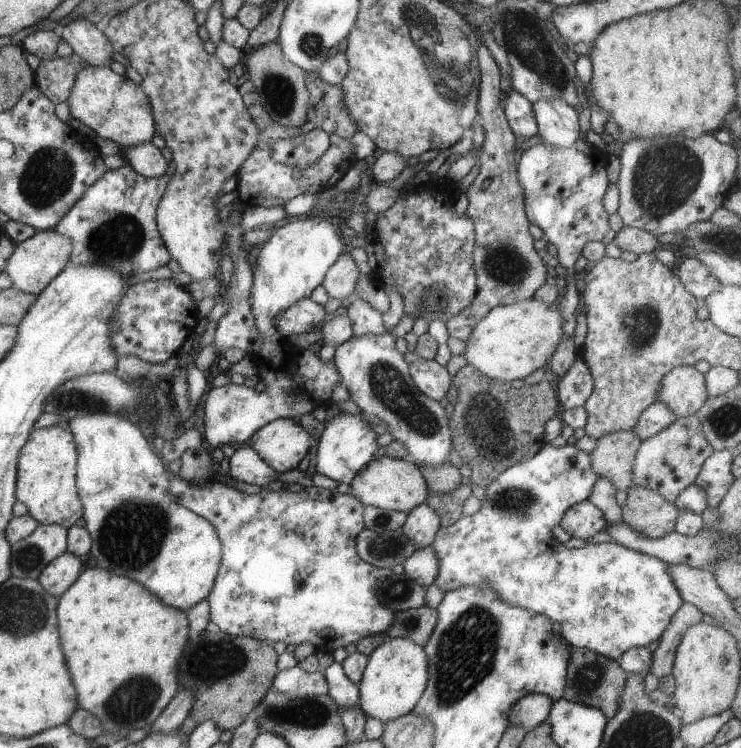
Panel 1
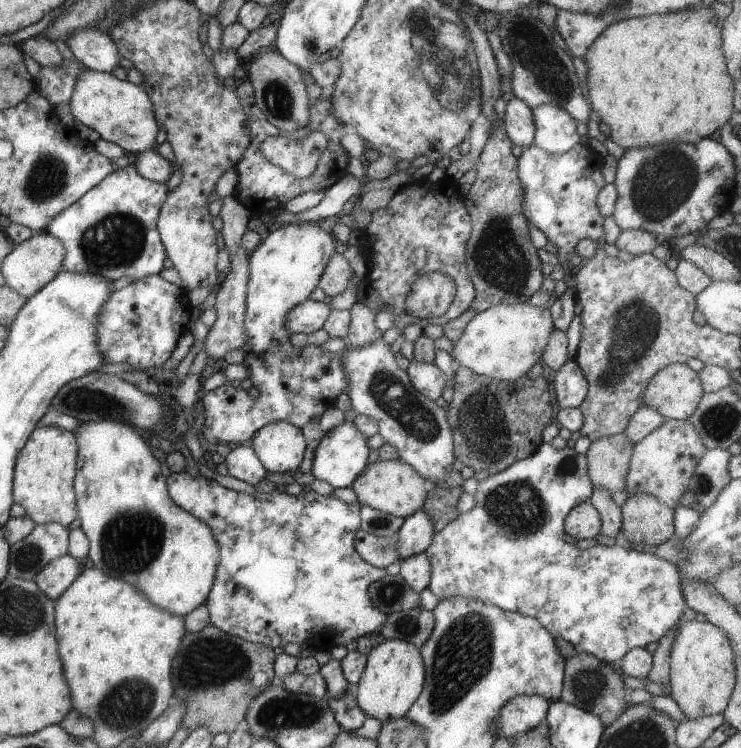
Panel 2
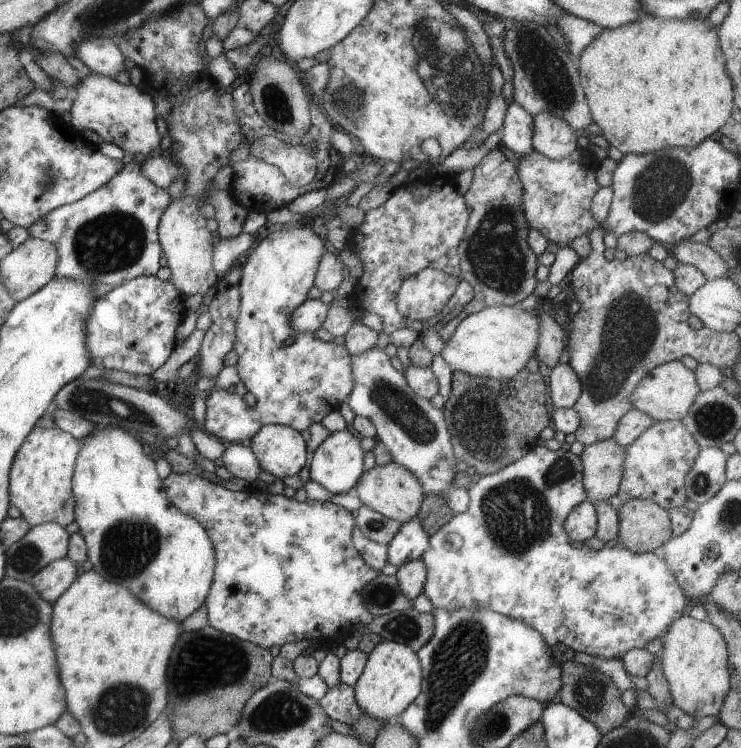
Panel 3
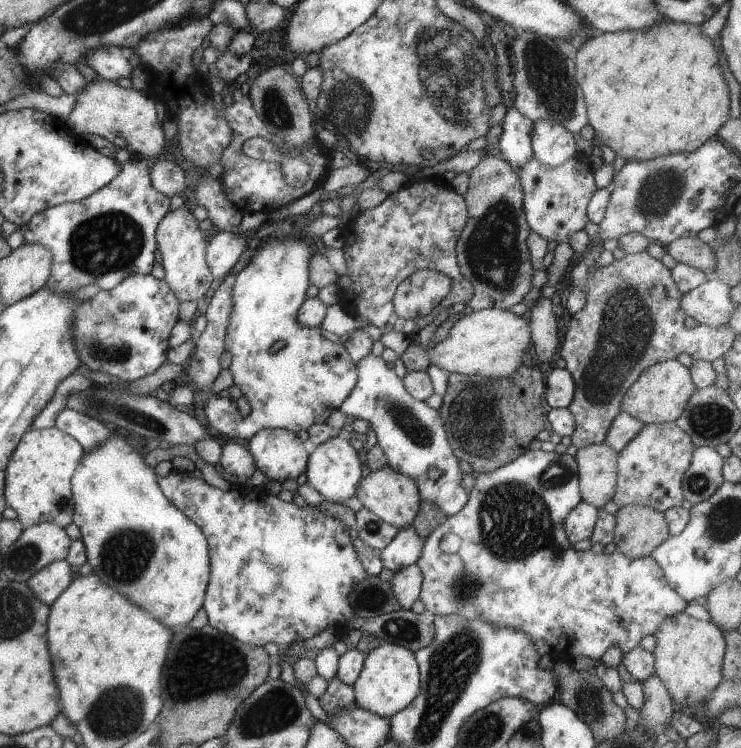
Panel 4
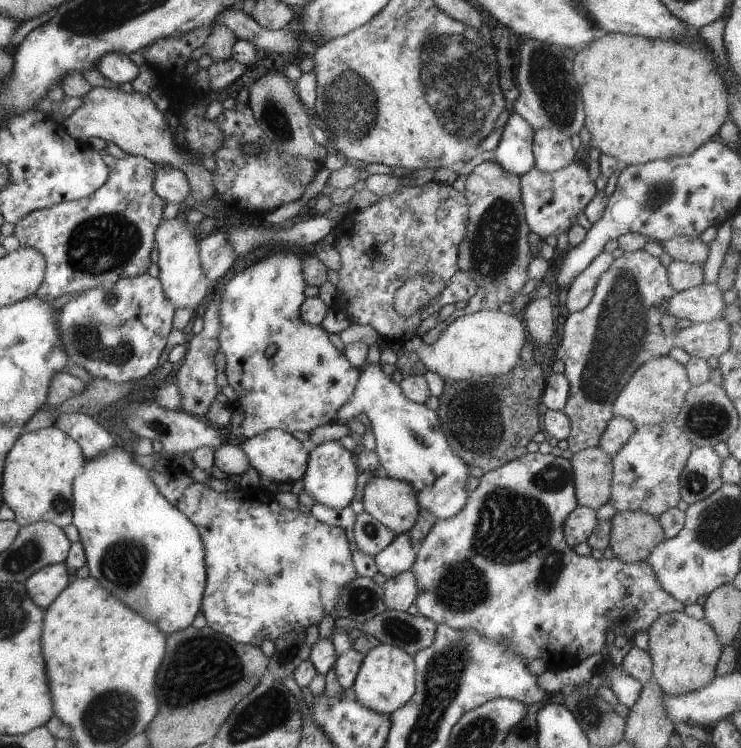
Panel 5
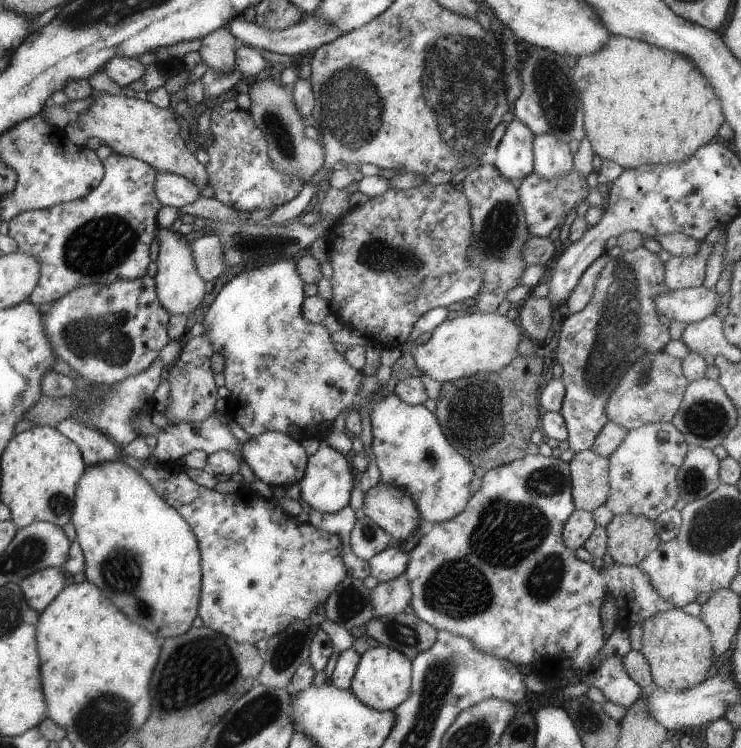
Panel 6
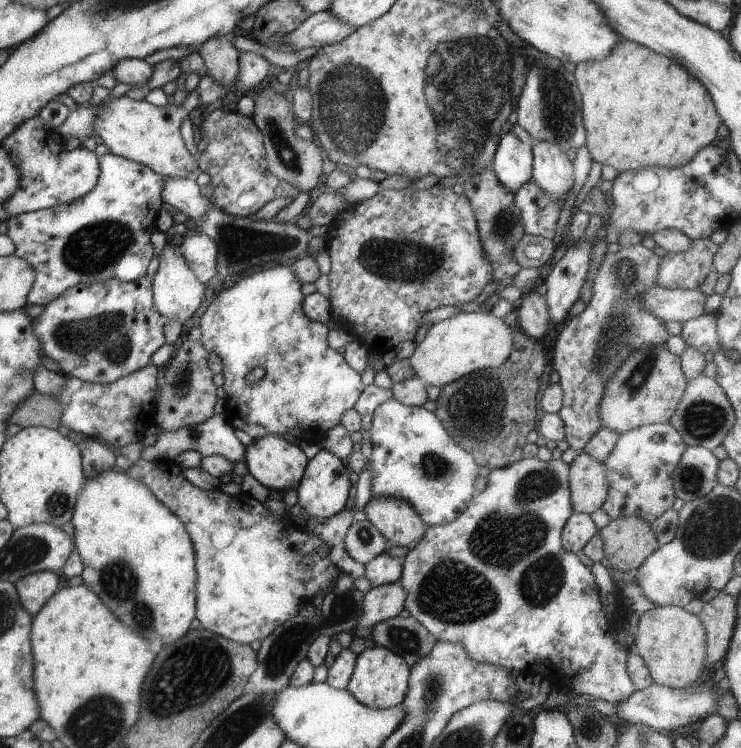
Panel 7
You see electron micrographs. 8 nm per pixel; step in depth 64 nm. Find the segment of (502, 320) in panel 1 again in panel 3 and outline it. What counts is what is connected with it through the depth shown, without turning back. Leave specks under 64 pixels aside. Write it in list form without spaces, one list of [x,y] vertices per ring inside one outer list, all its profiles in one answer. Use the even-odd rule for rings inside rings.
[[[491,305],[463,318],[445,341],[439,356],[452,370],[471,376],[509,380],[525,368],[528,360],[535,358],[539,338],[539,312],[522,310],[517,305]]]

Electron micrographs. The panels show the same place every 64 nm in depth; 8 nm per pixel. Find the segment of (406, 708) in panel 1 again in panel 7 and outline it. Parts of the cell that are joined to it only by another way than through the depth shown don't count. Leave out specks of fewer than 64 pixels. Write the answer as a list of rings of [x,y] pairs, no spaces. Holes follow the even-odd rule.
[[[375,645],[356,655],[355,666],[345,689],[363,706],[372,709],[391,708],[399,705],[405,698],[409,673],[410,667],[403,662],[401,656],[397,656],[395,652],[391,652],[391,650],[383,648],[383,646]]]

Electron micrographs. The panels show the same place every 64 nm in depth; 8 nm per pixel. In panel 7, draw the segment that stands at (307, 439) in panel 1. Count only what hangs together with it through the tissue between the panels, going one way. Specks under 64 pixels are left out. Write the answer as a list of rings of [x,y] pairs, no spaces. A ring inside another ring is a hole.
[[[266,434],[245,446],[244,463],[247,472],[268,490],[277,490],[279,493],[297,488],[307,461],[298,445],[286,442],[281,435]]]

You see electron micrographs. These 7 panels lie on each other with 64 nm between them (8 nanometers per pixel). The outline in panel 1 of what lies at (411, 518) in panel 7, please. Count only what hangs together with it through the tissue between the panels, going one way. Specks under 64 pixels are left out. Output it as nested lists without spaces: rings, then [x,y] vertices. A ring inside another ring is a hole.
[[[381,456],[372,458],[349,483],[349,495],[354,496],[364,506],[371,505],[387,511],[411,512],[421,502],[426,502],[428,490],[420,469],[407,459]]]

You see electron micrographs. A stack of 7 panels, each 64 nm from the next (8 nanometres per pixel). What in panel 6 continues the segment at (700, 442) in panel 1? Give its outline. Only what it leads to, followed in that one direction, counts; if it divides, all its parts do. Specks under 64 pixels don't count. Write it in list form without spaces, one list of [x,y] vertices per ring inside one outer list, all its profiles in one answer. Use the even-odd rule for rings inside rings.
[[[649,423],[631,429],[608,456],[609,492],[604,505],[613,515],[633,514],[653,520],[679,500],[677,469],[691,447],[669,423]]]

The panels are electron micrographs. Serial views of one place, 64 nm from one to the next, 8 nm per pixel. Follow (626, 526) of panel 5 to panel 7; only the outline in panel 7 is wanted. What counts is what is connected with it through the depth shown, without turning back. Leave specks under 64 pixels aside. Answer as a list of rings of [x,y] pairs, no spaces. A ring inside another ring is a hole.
[[[617,516],[599,529],[599,536],[603,540],[603,548],[607,562],[611,568],[621,572],[634,572],[640,564],[658,547],[658,542],[651,530],[650,524],[637,517]]]

